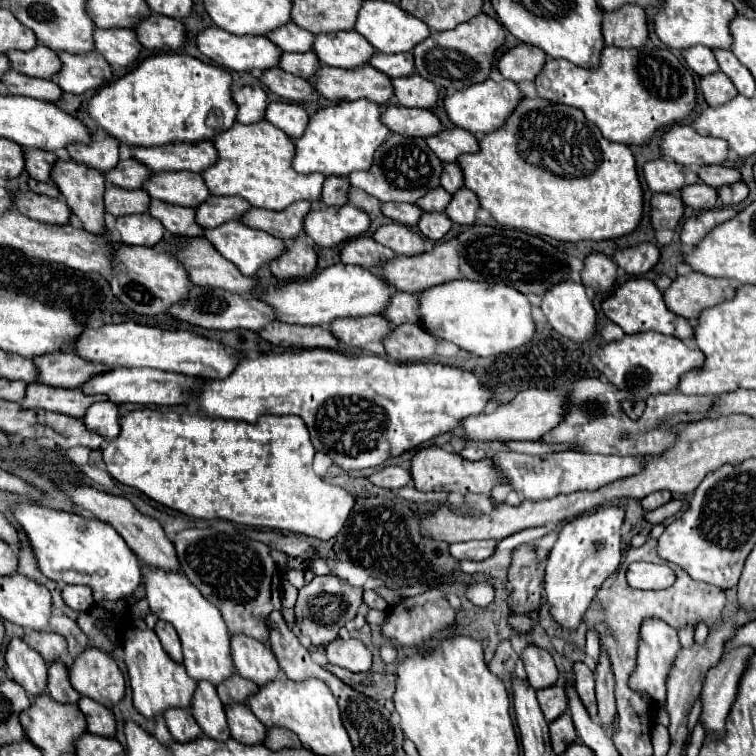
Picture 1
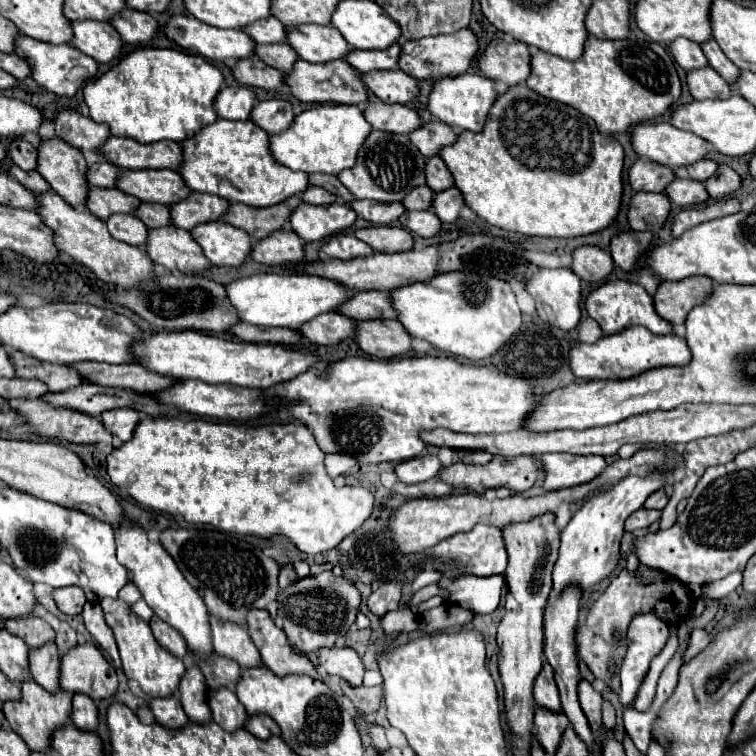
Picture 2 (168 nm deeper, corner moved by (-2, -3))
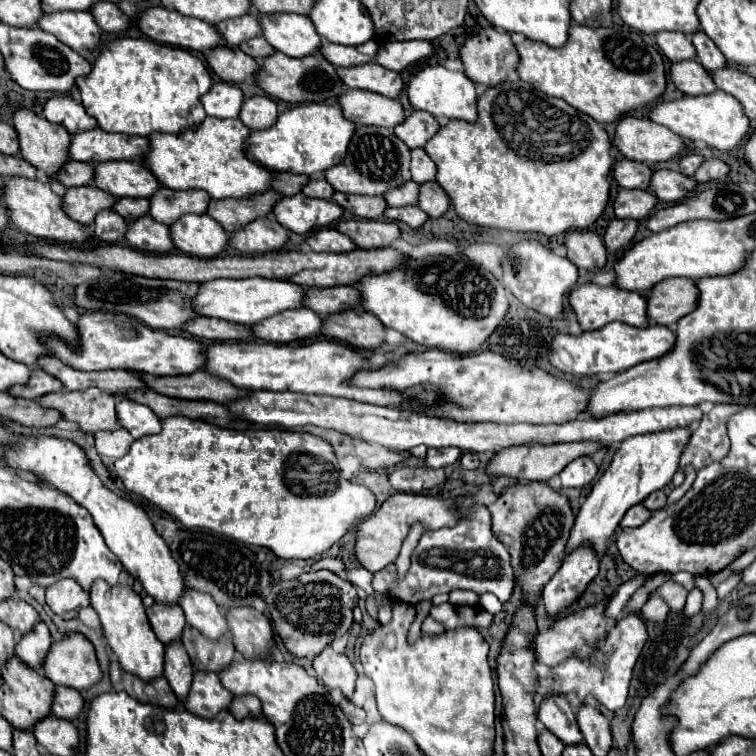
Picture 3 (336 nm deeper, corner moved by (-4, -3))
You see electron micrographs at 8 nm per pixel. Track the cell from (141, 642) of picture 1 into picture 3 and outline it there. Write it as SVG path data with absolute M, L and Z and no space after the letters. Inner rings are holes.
M95 580L89 592L91 606L101 618L101 626L105 632L105 638L111 646L111 650L119 656L121 666L139 676L141 680L153 680L163 674L163 656L165 656L165 646L163 642L157 640L147 616L145 608L141 604L141 596L127 584L107 584L105 580Z

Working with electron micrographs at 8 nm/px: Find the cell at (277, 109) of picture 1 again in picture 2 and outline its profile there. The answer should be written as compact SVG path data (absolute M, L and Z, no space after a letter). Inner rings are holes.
M265 100L253 108L251 120L257 122L257 126L261 126L265 132L277 134L293 124L295 112L287 100Z

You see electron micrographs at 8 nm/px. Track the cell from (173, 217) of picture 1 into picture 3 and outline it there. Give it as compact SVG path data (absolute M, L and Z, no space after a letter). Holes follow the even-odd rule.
M119 198L113 208L119 216L123 216L127 222L137 220L139 216L149 214L149 200L147 198Z

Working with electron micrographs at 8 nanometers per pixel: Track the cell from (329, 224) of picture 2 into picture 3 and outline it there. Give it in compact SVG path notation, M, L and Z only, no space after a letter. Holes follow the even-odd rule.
M301 192L293 196L283 196L275 208L273 214L277 222L285 228L289 228L295 234L311 234L319 228L333 226L341 214L343 208L335 204L333 200L319 200L319 198L307 198Z

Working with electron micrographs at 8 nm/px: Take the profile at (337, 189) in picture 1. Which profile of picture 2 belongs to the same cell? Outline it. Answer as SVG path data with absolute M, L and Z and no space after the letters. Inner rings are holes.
M309 186L307 192L303 192L303 202L315 204L315 206L321 206L321 204L333 204L333 202L335 202L335 196L333 196L331 192L327 192L325 188Z

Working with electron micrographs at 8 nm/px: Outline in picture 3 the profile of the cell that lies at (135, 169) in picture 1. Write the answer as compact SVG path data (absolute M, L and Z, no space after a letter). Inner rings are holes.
M69 160L69 164L63 164L63 168L53 176L53 180L59 182L59 184L63 184L65 188L71 188L71 186L91 184L93 182L91 176L93 176L91 164Z

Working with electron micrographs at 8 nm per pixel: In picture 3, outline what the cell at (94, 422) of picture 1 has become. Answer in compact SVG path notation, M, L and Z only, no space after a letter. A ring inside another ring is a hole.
M123 398L117 404L117 416L119 424L131 432L131 436L137 440L147 434L159 434L161 432L161 420L155 416L155 412L135 400Z

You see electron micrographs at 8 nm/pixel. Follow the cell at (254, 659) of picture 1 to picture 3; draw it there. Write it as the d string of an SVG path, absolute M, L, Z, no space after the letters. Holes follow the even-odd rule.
M185 586L183 588L183 600L179 600L179 606L183 608L187 622L191 626L195 626L207 638L217 640L217 638L227 634L225 616L211 596L195 592L193 588Z

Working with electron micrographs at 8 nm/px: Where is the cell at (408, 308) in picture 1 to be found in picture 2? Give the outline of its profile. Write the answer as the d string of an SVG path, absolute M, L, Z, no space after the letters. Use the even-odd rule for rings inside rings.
M367 290L367 292L357 292L353 300L345 302L341 306L341 314L353 316L355 320L377 320L377 318L397 318L397 312L393 308L393 302L389 300L387 292L377 292L377 290Z

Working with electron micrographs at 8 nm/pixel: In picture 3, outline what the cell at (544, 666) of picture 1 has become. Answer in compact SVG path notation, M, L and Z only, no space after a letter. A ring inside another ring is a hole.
M549 696L547 700L543 700L537 716L545 724L545 728L551 734L555 734L565 746L583 742L581 730L575 720L575 712L563 696Z

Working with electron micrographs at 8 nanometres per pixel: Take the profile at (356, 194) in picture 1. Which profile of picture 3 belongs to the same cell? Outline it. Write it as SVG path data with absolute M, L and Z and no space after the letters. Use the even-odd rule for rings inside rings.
M275 172L273 174L273 184L271 188L281 192L283 196L301 192L301 188L307 184L309 176L299 176L299 174L287 174L287 172Z

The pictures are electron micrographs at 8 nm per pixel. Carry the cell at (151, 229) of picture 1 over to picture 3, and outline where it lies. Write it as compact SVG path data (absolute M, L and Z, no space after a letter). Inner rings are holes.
M105 210L95 216L95 236L107 244L119 242L127 232L127 222L115 212L115 210Z

